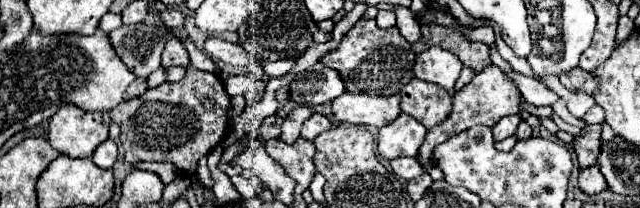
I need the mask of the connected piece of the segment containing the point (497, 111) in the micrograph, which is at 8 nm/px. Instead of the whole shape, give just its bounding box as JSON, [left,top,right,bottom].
[419,64,523,168]

